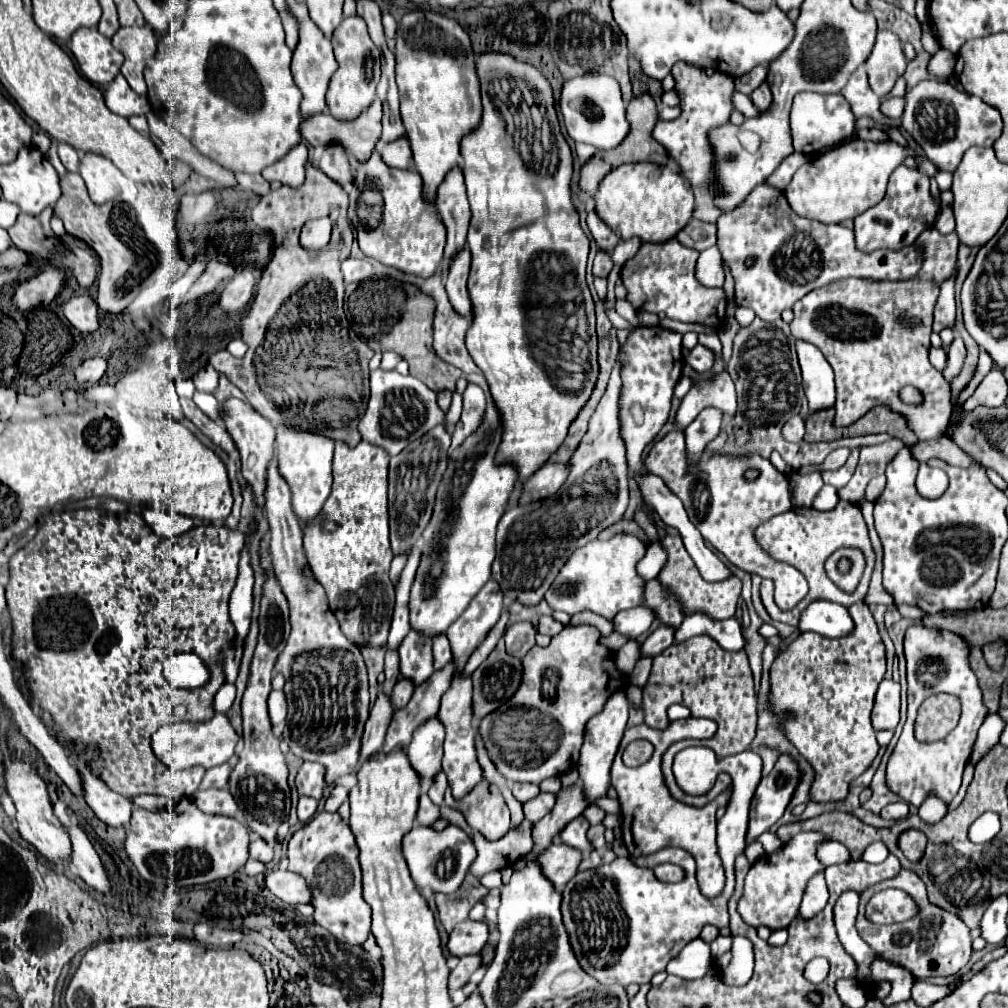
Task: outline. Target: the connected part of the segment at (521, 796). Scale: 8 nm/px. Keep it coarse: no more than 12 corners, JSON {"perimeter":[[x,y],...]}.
{"perimeter":[[515,783],[513,795],[521,803],[541,793],[539,785]]}

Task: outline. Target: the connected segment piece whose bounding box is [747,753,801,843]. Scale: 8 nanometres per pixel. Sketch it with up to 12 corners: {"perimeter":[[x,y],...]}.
{"perimeter":[[781,753],[751,803],[747,843],[783,817],[801,769]]}

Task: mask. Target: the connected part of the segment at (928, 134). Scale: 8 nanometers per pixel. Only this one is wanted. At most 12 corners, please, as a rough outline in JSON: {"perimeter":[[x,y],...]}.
{"perimeter":[[943,79],[907,91],[901,125],[939,171],[993,147],[993,107]]}

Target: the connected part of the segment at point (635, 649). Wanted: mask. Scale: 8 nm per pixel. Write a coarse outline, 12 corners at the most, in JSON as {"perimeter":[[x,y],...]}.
{"perimeter":[[639,641],[625,643],[615,657],[623,673],[631,673],[641,657]]}

